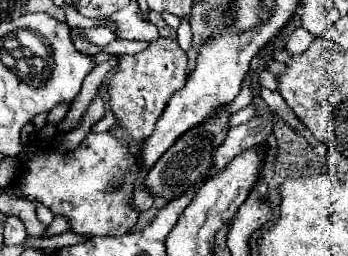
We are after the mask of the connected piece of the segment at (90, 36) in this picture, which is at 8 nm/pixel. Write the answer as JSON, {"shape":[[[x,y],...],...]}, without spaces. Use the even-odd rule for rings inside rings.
{"shape":[[[92,27],[92,29],[80,29],[80,37],[92,45],[104,47],[116,39],[116,33],[110,31],[108,27]]]}

